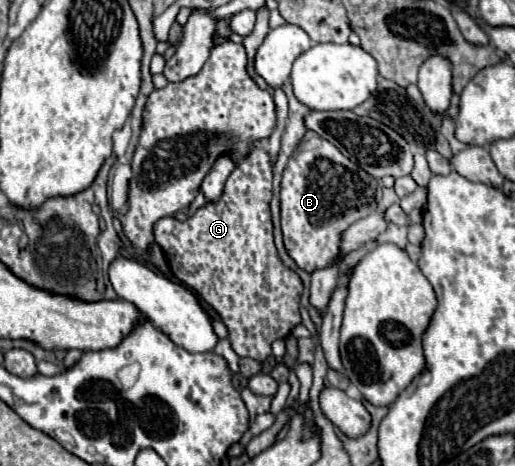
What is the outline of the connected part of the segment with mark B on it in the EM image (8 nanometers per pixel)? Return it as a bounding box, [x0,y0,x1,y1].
[281,133,383,273]

